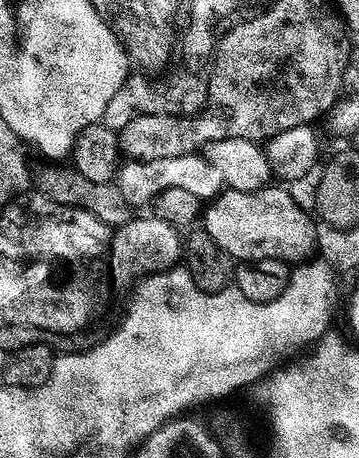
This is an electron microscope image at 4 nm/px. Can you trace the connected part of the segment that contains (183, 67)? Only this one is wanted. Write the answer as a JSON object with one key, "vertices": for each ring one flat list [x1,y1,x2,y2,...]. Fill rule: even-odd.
{"vertices":[[163,46,163,55,165,55,163,63,170,63,173,60,173,65,169,65,169,69,165,73,167,77,163,77,163,81,155,81,155,83,137,81,135,89,129,89,124,84,115,97,111,97,110,104,104,110,102,123,105,127,120,131,131,118,137,115,185,118,196,115,205,100,205,82,201,80,193,59,175,57,166,46]]}

